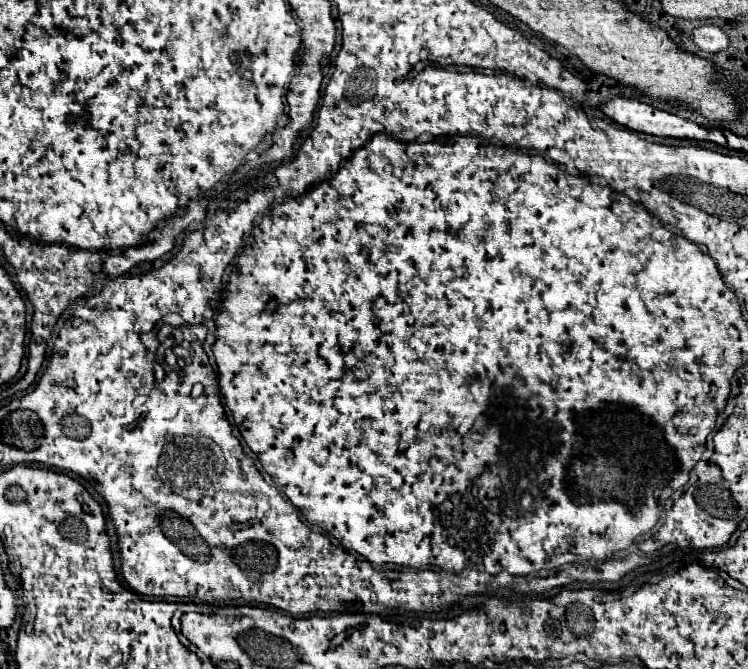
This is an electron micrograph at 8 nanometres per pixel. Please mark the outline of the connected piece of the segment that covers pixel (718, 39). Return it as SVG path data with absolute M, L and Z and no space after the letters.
M706 23L706 25L700 25L694 29L694 43L704 53L718 53L728 47L728 35L724 33L722 27Z

